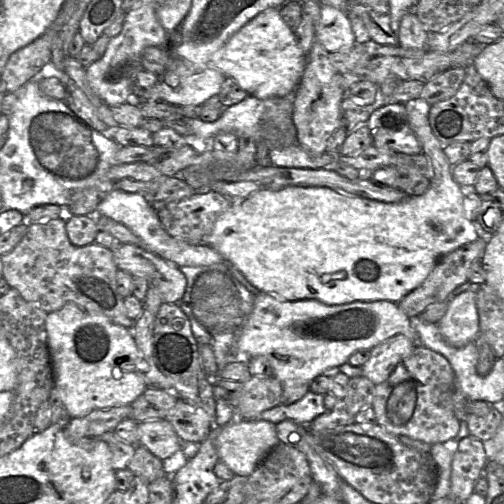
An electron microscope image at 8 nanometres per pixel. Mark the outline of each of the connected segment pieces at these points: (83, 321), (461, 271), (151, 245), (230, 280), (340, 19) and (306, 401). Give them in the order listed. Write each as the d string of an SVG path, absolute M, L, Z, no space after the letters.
M67 303L61 309L47 313L45 329L53 386L58 390L71 419L87 416L95 410L131 405L147 389L145 374L137 368L140 352L133 330L114 323L105 315L89 313L74 303Z
M478 237L476 240L463 244L455 250L443 255L436 262L426 279L397 303L401 310L408 317L419 316L429 305L447 300L449 294L457 286L468 281L468 273L471 264L476 259L482 259L486 246L487 242L484 241L483 238Z
M114 189L98 203L96 213L100 216L109 217L130 229L141 239L142 248L177 264L177 254L180 253L175 252L174 249L177 249L177 246L185 246L185 242L168 234L157 212L143 195Z
M224 260L205 266L181 266L187 286L182 299L177 303L191 323L191 329L198 344L211 346L218 370L228 363L247 363L250 356L237 348L237 337L254 306L252 294L230 271Z
M321 4L320 18L315 24L315 41L318 41L330 53L353 47L356 44L350 19L345 10Z
M308 391L301 399L289 405L278 404L268 410L263 411L254 419L269 421L275 425L283 420L289 419L302 426L310 426L314 418L328 411L324 406L324 395Z

